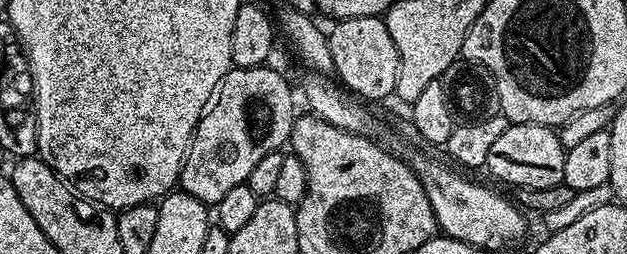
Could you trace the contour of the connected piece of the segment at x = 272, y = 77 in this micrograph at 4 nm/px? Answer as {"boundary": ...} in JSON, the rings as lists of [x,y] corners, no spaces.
{"boundary":[[[264,64],[232,68],[219,83],[217,97],[195,129],[195,137],[191,140],[187,158],[179,173],[178,185],[182,193],[208,204],[219,202],[221,196],[227,195],[232,188],[244,185],[249,172],[253,172],[253,168],[257,168],[259,161],[269,156],[269,152],[282,151],[290,143],[291,129],[297,117],[295,98],[291,95],[290,84],[269,67]]]}

